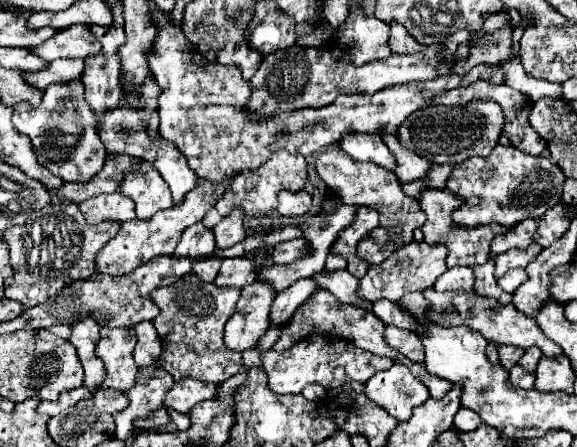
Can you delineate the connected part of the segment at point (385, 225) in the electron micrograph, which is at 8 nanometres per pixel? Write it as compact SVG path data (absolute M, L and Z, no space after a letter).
M328 148L324 154L318 156L316 170L318 170L318 176L326 182L326 186L340 194L344 204L368 206L368 208L378 210L380 226L374 228L374 232L370 232L370 236L366 240L362 240L362 244L358 244L358 256L362 256L362 260L366 260L370 264L380 264L394 250L410 244L414 240L414 236L412 236L414 230L420 228L426 220L424 212L418 206L418 200L414 200L402 192L402 184L398 182L394 172L390 172L378 164L356 162L350 156L346 156L346 152L342 152L340 148Z

